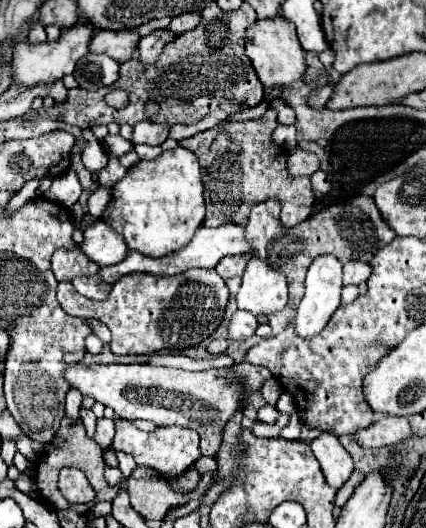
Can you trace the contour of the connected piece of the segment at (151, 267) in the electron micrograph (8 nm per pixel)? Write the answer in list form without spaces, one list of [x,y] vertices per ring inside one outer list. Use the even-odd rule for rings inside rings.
[[[225,224],[225,226],[219,226],[219,228],[205,228],[205,226],[199,226],[199,230],[195,232],[193,240],[177,250],[177,252],[171,252],[163,258],[151,258],[151,256],[145,256],[145,254],[139,254],[137,250],[131,250],[123,262],[115,264],[115,266],[109,266],[105,270],[101,270],[101,278],[109,284],[115,284],[119,278],[127,276],[127,274],[133,274],[133,272],[145,272],[145,274],[153,274],[153,276],[175,276],[175,274],[181,274],[185,270],[191,270],[191,268],[215,268],[217,262],[223,258],[223,256],[233,256],[233,254],[243,254],[251,250],[251,246],[247,246],[245,238],[243,238],[243,228],[241,226],[233,226],[233,224]]]

